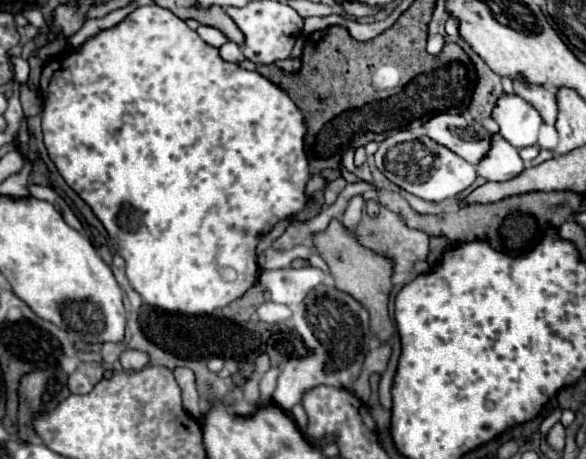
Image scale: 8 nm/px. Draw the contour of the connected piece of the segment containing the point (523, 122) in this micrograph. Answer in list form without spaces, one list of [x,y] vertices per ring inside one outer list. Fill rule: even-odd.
[[[500,95],[492,119],[498,123],[500,135],[516,149],[530,147],[538,141],[540,113],[520,95]]]

